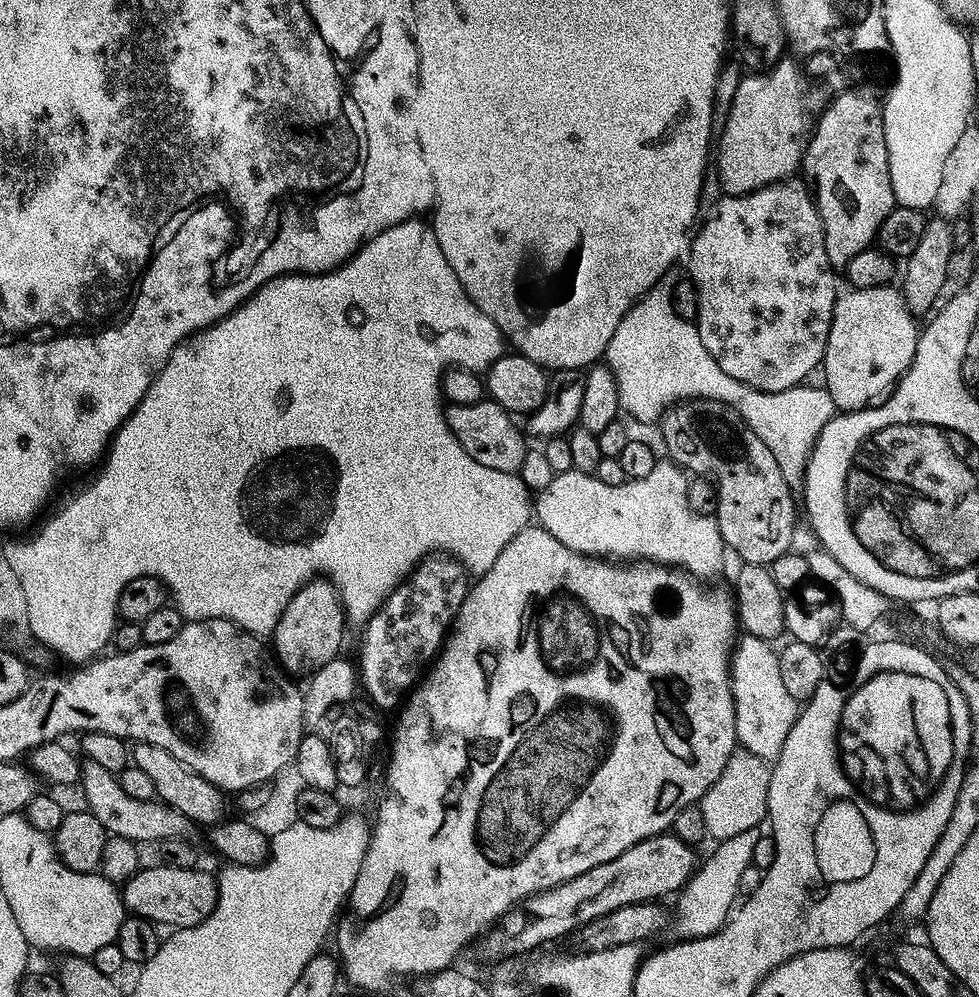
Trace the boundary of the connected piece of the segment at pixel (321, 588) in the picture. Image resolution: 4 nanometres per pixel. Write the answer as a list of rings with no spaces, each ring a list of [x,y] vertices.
[[[317,578],[303,584],[292,595],[286,610],[282,610],[282,618],[278,618],[275,632],[271,633],[270,644],[285,672],[311,674],[317,668],[326,665],[326,662],[341,655],[344,628],[346,629],[344,605],[340,602],[336,587],[327,579]]]

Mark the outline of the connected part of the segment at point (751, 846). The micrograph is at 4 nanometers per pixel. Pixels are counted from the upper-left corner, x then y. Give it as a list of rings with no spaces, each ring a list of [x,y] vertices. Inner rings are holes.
[[[753,830],[734,834],[734,838],[719,841],[715,845],[716,849],[705,860],[703,857],[691,879],[678,893],[680,901],[676,904],[676,916],[674,912],[674,928],[676,924],[677,937],[680,940],[697,940],[703,936],[712,936],[720,931],[722,925],[728,923],[730,913],[738,900],[742,872],[754,864],[752,855],[760,844],[758,833],[759,831]]]

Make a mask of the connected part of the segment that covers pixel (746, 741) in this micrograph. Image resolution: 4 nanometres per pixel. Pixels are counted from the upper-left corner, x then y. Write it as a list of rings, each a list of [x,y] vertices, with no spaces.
[[[744,634],[735,641],[730,652],[730,683],[732,699],[736,701],[736,739],[743,751],[753,752],[765,762],[775,761],[780,755],[798,715],[798,702],[786,694],[780,658],[774,648],[772,652],[772,647],[767,640]]]

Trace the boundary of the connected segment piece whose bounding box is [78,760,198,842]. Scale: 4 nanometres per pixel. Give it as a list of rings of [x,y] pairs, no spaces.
[[[88,760],[81,767],[79,787],[84,787],[84,800],[87,811],[102,822],[104,831],[122,838],[130,838],[137,842],[144,840],[192,840],[195,832],[198,832],[198,826],[186,814],[174,810],[169,804],[161,802],[159,799],[139,800],[130,798],[126,790],[122,790],[119,779],[110,770],[98,766],[98,762]]]

